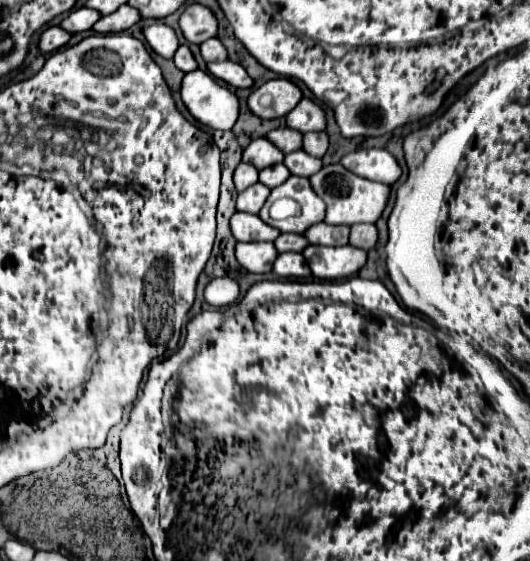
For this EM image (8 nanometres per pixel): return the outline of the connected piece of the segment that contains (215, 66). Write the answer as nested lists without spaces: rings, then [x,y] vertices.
[[[219,61],[219,63],[209,63],[207,65],[209,73],[215,75],[217,79],[233,85],[233,87],[239,87],[239,89],[249,89],[253,85],[253,79],[247,75],[247,71],[233,63],[233,61]]]

